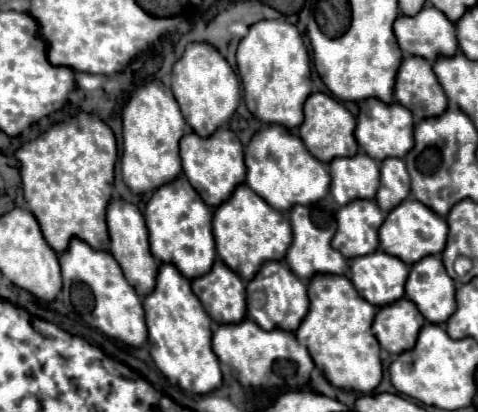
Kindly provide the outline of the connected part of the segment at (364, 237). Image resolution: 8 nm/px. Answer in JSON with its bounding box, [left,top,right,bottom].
[331,199,385,259]

